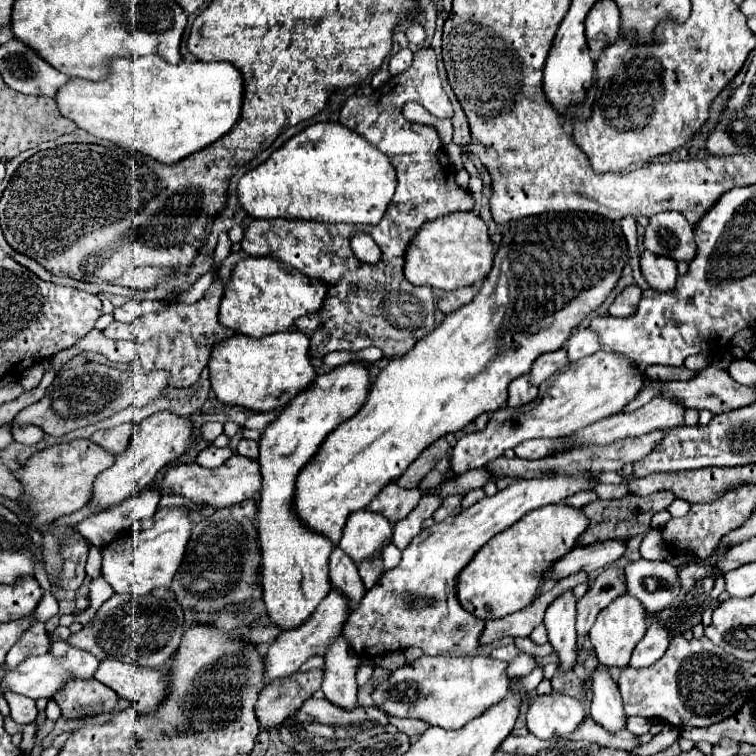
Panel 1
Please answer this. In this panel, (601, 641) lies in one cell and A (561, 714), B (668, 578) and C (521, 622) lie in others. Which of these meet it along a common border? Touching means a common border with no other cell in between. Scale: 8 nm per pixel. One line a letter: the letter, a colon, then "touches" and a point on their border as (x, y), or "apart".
A: apart
B: touches (639, 603)
C: apart

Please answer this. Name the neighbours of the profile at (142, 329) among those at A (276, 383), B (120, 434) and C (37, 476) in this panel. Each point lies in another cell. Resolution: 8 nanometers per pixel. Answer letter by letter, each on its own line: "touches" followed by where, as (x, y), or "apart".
A: touches (217, 344)
B: apart
C: apart

